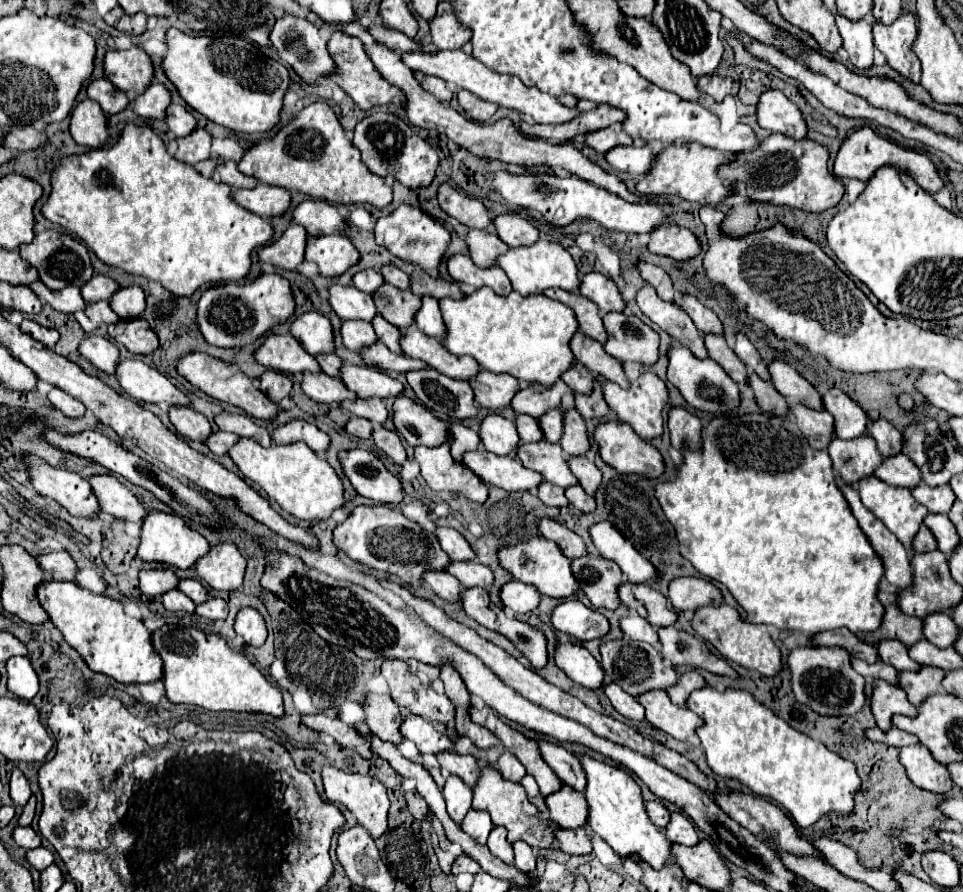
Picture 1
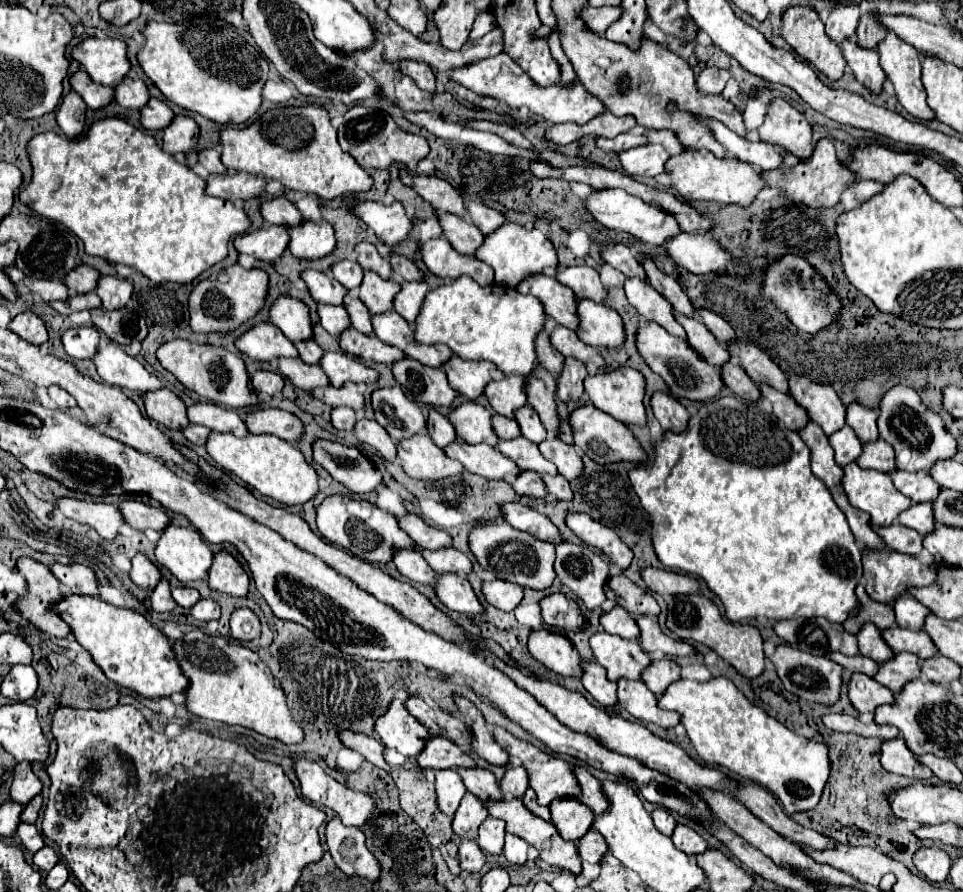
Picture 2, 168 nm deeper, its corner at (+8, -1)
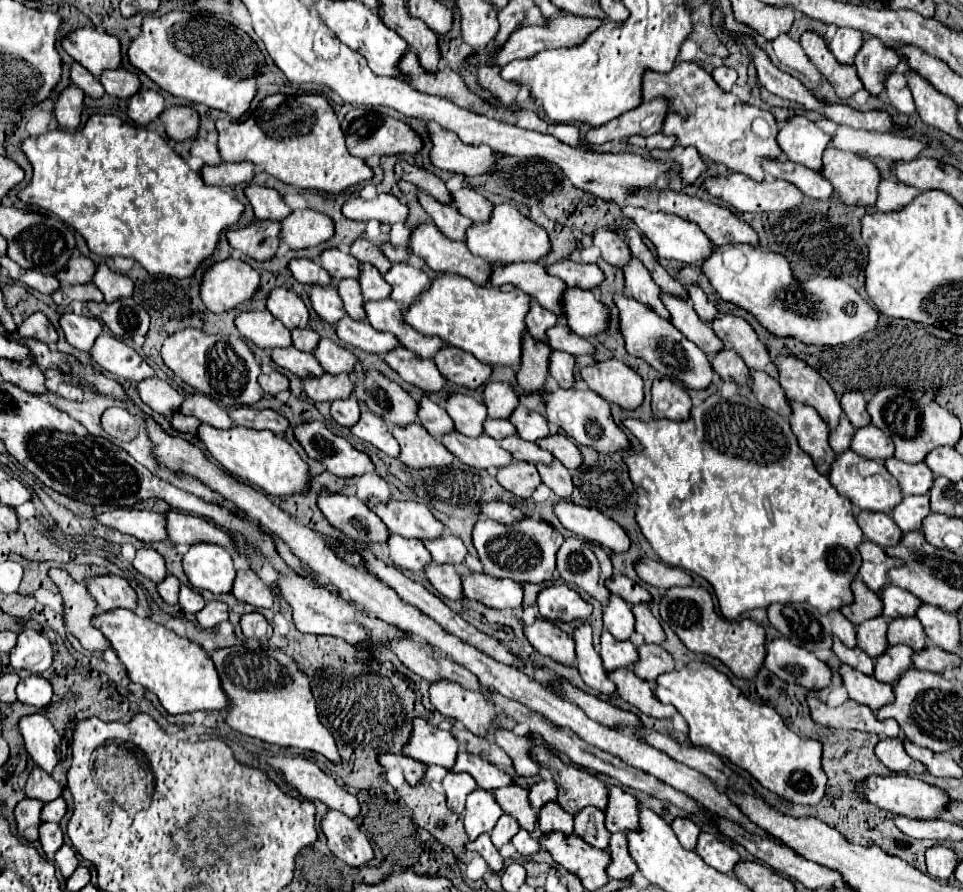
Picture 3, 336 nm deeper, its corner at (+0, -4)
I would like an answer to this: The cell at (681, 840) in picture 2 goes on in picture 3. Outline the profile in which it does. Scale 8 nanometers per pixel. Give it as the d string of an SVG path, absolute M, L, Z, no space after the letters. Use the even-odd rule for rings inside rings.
M712 832L700 834L696 852L702 856L706 864L724 874L732 874L736 864L740 862L740 854L726 840L720 840L720 836Z

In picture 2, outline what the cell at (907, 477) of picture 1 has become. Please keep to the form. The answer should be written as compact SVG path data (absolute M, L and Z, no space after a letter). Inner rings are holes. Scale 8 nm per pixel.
M884 439L864 445L864 451L862 451L862 455L860 455L860 459L856 463L862 469L876 469L876 471L882 471L882 473L896 471L894 449Z

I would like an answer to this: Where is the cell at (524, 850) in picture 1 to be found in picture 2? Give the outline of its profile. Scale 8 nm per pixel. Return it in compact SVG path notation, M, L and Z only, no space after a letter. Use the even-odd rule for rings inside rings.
M506 835L504 855L512 865L524 865L526 863L526 851L528 851L528 843L526 841L522 841L516 835Z

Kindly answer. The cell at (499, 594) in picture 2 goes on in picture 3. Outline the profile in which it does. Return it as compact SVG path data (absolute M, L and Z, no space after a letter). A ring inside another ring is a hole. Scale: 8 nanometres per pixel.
M462 572L462 590L468 600L478 600L488 608L520 608L522 604L522 586L514 580L496 580L482 572Z

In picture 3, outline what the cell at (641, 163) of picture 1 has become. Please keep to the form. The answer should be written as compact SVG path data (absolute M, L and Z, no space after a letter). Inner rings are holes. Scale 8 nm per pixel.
M676 146L672 150L650 150L654 160L672 160L674 164L678 164L680 174L686 182L696 182L700 174L704 174L708 170L706 162L702 160L702 156L698 154L696 148L684 148L684 146Z

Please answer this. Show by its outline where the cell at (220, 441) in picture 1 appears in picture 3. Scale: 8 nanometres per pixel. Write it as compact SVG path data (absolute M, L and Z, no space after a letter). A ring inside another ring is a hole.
M176 412L176 414L172 414L170 424L172 424L172 428L174 428L174 430L178 430L178 432L184 432L184 434L186 434L186 432L188 432L188 434L194 434L200 422L198 422L196 418L192 418L192 416L184 416L184 414Z

